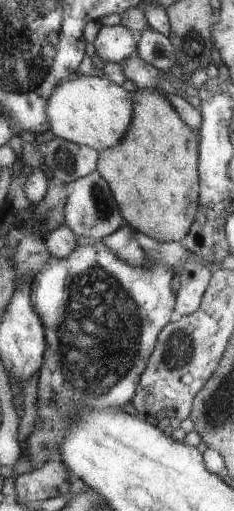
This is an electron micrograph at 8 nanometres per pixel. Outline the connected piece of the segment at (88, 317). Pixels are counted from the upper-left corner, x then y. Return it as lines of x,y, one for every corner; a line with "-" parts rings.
101,240
78,246
64,259
52,256
45,268
34,276
33,304
44,321
48,342
37,385
36,427
26,444
22,444
34,468
59,456
66,429
70,426
70,410
77,413
78,409
120,407
135,398
141,377
155,352
158,336
173,320
177,294
171,290
171,282
175,274
174,266
156,262
147,254
145,267
133,266
121,260

